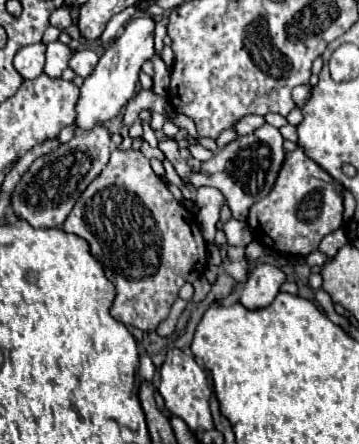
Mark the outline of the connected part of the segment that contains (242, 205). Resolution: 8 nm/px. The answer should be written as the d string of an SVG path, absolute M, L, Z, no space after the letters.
M269 123L255 129L255 133L239 137L239 139L231 141L229 145L225 145L223 149L219 149L213 159L201 163L199 171L193 171L187 165L187 161L179 157L178 144L175 139L167 137L165 141L158 143L158 148L167 155L167 159L173 163L177 175L183 181L191 183L195 189L199 189L199 187L215 187L215 189L219 189L225 195L233 217L239 219L239 221L245 221L249 207L255 201L263 199L271 191L271 187L273 187L275 179L277 179L277 173L281 169L281 163L285 159L283 137L281 137L279 129L275 129Z

